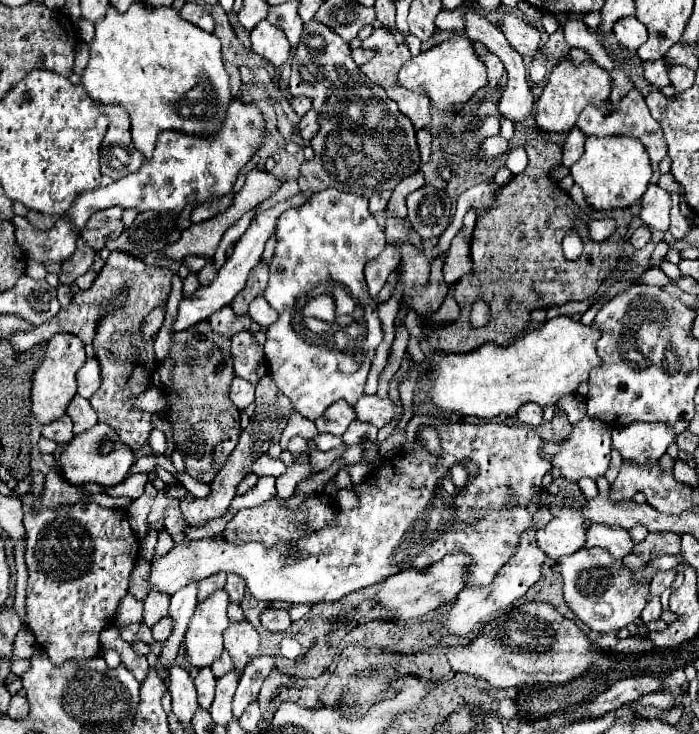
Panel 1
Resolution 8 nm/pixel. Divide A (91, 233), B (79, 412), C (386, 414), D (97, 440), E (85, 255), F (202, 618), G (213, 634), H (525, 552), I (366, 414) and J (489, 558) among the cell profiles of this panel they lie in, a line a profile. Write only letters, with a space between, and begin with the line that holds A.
A
B
C I
D
E
F G
H
J

